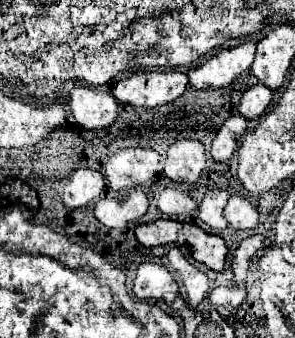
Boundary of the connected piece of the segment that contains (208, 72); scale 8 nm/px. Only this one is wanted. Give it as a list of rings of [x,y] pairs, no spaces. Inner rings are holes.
[[[248,40],[232,50],[222,50],[200,68],[188,72],[188,84],[198,90],[222,88],[234,82],[244,70],[248,70],[254,62],[256,42]]]

